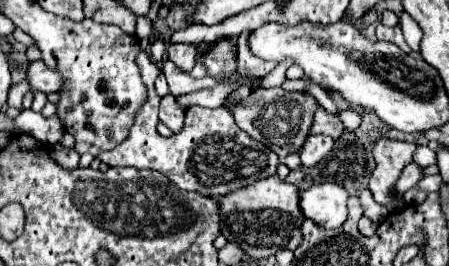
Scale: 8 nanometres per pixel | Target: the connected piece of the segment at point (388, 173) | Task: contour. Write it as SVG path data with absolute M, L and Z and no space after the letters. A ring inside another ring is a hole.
M380 139L374 145L374 161L376 169L370 177L370 191L380 205L392 203L394 183L400 177L402 169L412 163L412 153L416 145L406 141Z

